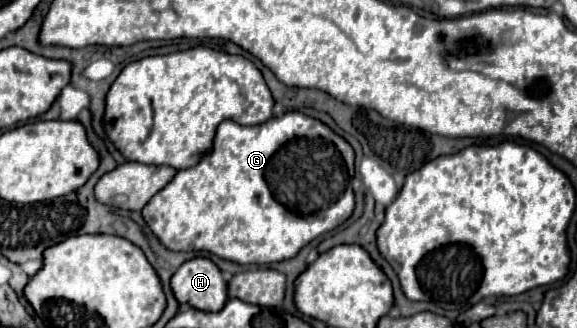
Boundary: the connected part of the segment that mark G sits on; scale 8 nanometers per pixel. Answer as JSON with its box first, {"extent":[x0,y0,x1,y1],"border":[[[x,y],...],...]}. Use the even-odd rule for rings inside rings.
{"extent":[141,112,355,264],"border":[[[287,112],[279,118],[269,118],[263,124],[257,126],[239,126],[233,120],[223,120],[215,132],[213,138],[213,146],[209,152],[205,152],[201,156],[201,160],[187,168],[187,170],[179,170],[173,180],[161,188],[161,192],[157,192],[157,196],[153,196],[153,200],[149,200],[149,204],[145,204],[145,208],[141,210],[143,220],[147,222],[147,226],[151,228],[151,232],[159,238],[159,242],[173,252],[211,252],[223,260],[231,260],[237,264],[271,264],[271,262],[279,262],[279,260],[287,260],[293,258],[305,244],[309,244],[313,238],[337,228],[339,224],[343,224],[355,206],[355,196],[353,196],[353,188],[351,188],[351,178],[355,172],[353,166],[355,154],[351,150],[351,146],[337,134],[333,134],[323,122],[309,118],[301,112]]]}

